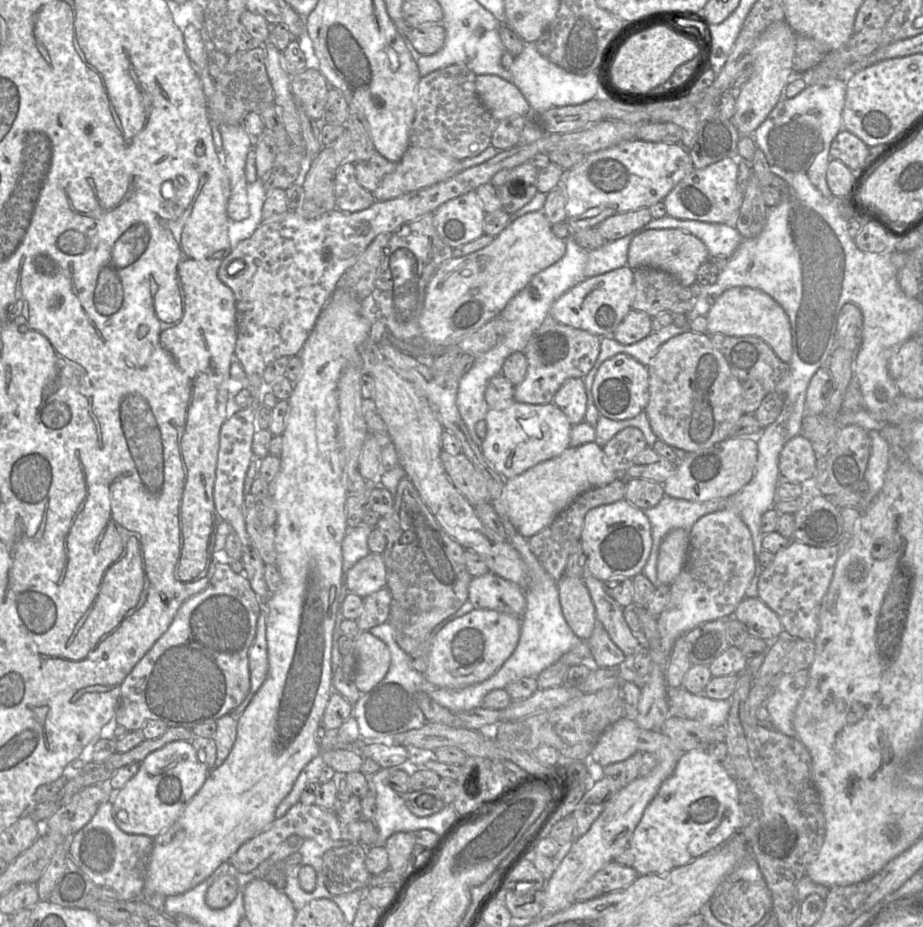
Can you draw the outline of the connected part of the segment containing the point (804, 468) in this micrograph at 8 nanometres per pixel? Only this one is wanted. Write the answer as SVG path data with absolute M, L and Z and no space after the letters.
M797 435L785 444L779 456L781 477L801 484L815 477L816 468L816 454L805 437Z

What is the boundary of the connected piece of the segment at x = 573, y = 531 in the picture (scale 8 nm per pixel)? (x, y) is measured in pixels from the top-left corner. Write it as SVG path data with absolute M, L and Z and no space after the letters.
M616 479L610 484L590 489L576 498L564 509L545 529L528 538L530 550L535 555L543 569L558 582L564 575L564 570L574 547L581 544L581 533L585 515L592 508L612 504L624 499L627 480Z

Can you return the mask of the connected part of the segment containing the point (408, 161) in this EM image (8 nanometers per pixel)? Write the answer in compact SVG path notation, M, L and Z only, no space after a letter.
M410 145L401 160L397 163L396 168L379 181L377 188L373 192L373 196L376 201L387 201L433 186L461 171L463 171L461 170L461 160L457 160L434 148L422 148Z

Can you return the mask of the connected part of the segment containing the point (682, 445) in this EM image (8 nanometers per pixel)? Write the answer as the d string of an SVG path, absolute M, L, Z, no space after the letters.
M692 331L667 340L647 365L649 401L644 410L657 438L671 448L694 452L711 447L731 436L737 421L745 414L742 382L731 372L723 356L712 344L707 333Z

